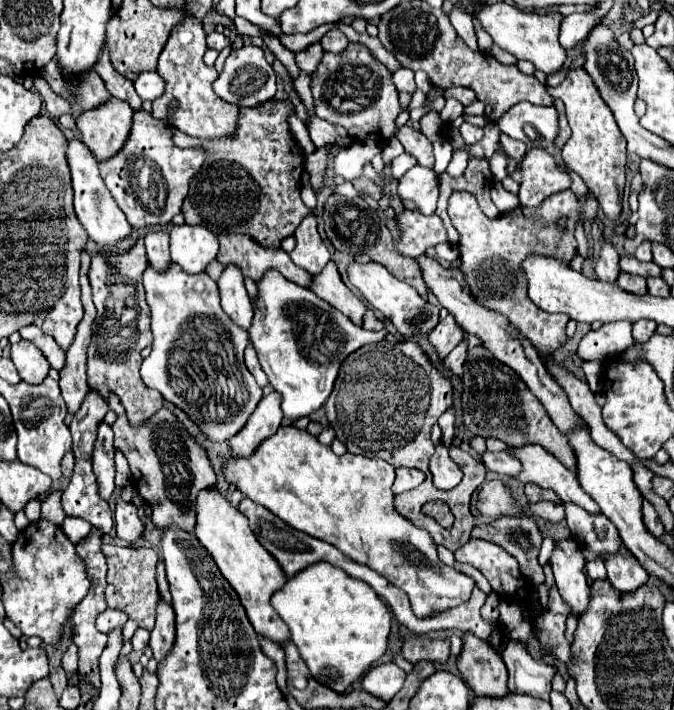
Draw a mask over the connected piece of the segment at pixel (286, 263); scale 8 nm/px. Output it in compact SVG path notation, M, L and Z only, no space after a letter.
M247 235L219 237L219 245L217 261L223 265L237 265L243 277L249 277L255 283L259 283L269 269L277 269L287 281L307 289L311 287L311 273L297 267L283 249L261 247Z

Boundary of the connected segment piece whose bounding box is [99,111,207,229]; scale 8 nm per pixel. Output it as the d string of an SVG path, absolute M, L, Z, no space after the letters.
M147 111L133 115L133 129L119 155L99 165L101 177L115 197L121 211L133 229L167 225L181 211L191 177L201 169L207 155L199 149L179 149L171 143L173 123L169 119L155 119Z

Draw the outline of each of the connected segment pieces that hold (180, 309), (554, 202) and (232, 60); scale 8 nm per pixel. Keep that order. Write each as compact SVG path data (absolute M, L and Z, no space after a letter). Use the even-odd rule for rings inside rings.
M171 263L171 267L165 273L147 267L147 271L143 273L143 283L147 291L147 303L151 307L151 331L155 337L153 351L147 359L143 359L141 365L143 383L159 391L163 401L183 409L189 415L189 419L199 427L205 439L231 439L243 429L243 425L253 415L257 403L263 397L261 387L255 383L253 375L247 371L243 361L243 351L249 343L247 331L239 329L235 323L231 323L231 319L227 319L219 305L217 283L207 273L189 275L181 271L177 263Z
M457 191L449 199L449 217L459 231L459 251L461 251L461 267L465 273L465 279L471 287L471 293L477 301L483 305L499 311L505 315L519 331L525 335L535 349L551 353L553 349L563 347L567 335L565 327L569 317L563 313L545 313L535 303L531 303L527 295L527 283L525 275L519 269L521 261L531 255L531 253L541 253L541 255L553 255L555 259L569 263L573 253L577 251L577 241L573 237L575 231L575 221L583 217L585 221L591 221L597 215L597 201L593 195L587 195L587 201L583 209L579 209L577 197L571 191L555 193L545 203L537 209L529 207L515 207L507 213L503 213L499 219L489 219L479 211L479 205L475 203L475 197L467 195L465 191ZM567 217L569 219L569 233L561 233L559 229L559 219Z
M245 45L241 49L231 51L231 55L225 59L223 73L219 73L213 87L215 87L215 93L223 101L239 105L239 107L259 107L259 103L271 101L275 97L275 91L277 91L273 67L265 61L263 51L259 47L253 47L253 45Z

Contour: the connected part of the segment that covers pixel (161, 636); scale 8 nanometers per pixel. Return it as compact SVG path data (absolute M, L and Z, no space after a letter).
M159 597L157 623L155 623L155 629L151 631L151 639L149 639L149 647L151 647L153 657L157 661L161 661L175 643L175 623L173 623L173 619L175 619L175 613L173 613L171 603L167 603Z

